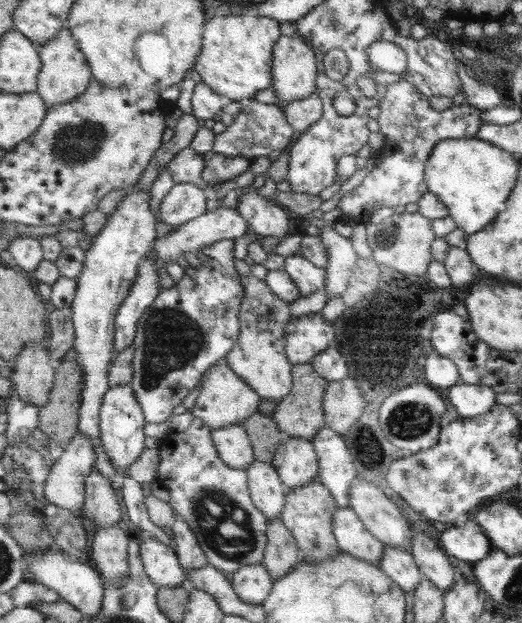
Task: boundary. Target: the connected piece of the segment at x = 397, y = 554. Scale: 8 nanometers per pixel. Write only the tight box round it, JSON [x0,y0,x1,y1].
[378,545,424,592]

